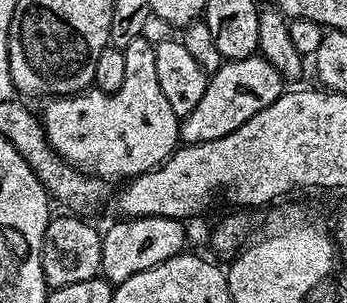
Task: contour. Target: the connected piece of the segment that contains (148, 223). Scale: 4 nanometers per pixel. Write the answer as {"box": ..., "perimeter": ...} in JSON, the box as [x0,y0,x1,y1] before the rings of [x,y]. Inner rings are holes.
{"box":[100,217,186,285],"perimeter":[[[139,217],[138,219],[122,218],[117,222],[121,223],[113,223],[109,228],[104,228],[101,240],[100,274],[113,285],[127,281],[127,277],[135,277],[135,273],[143,269],[151,269],[186,250],[186,224],[180,219]]]}

